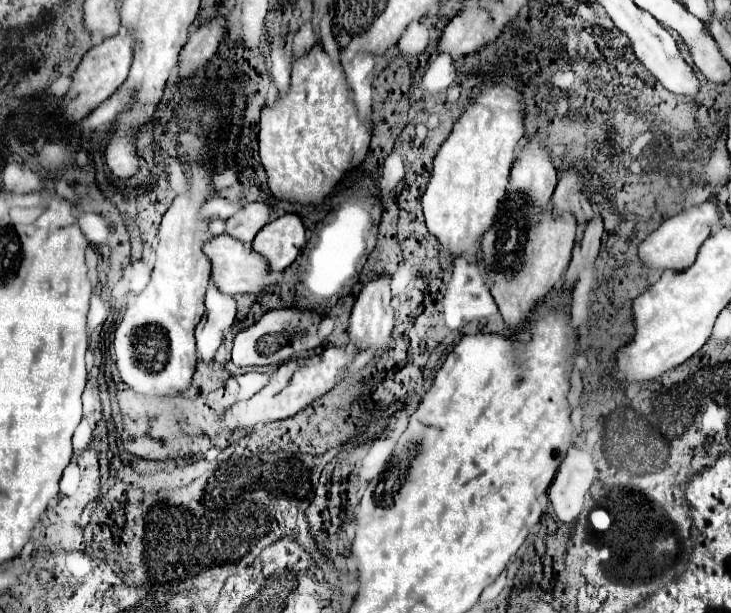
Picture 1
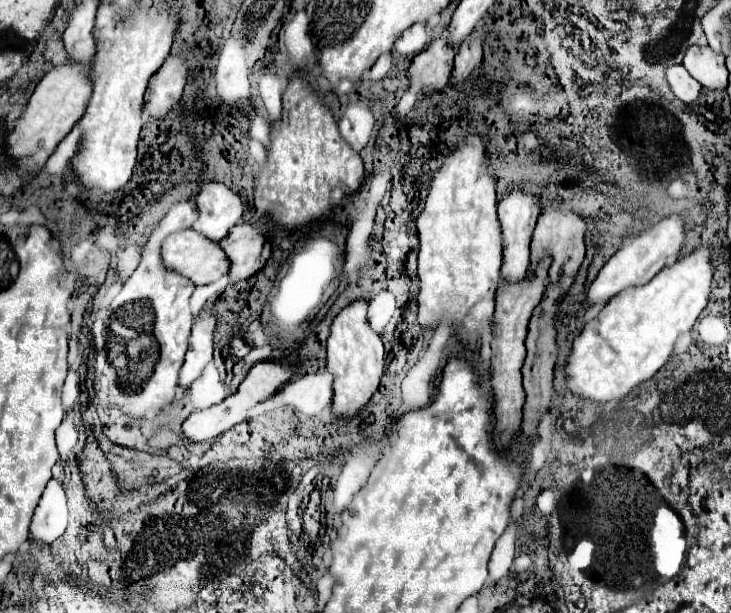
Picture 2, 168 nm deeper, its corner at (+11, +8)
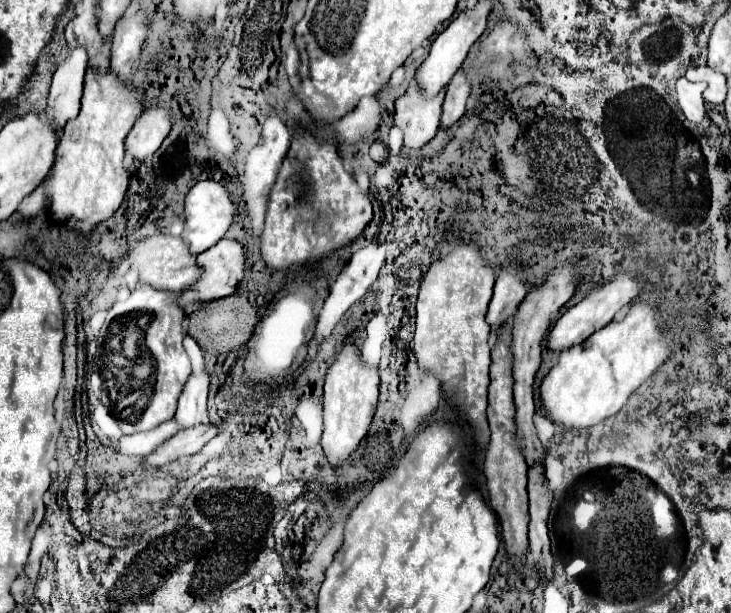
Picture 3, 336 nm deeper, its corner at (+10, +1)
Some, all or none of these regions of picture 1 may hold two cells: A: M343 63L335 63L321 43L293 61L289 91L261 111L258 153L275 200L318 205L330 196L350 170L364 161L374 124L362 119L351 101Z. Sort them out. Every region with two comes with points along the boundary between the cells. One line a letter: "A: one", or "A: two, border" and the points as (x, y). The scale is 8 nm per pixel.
A: one

